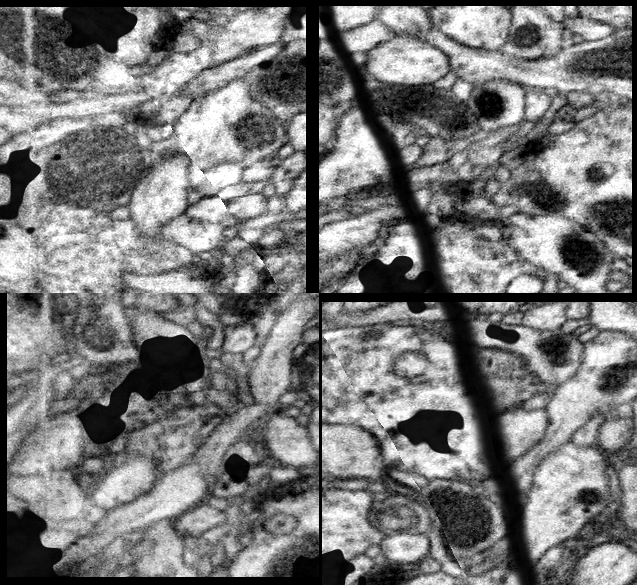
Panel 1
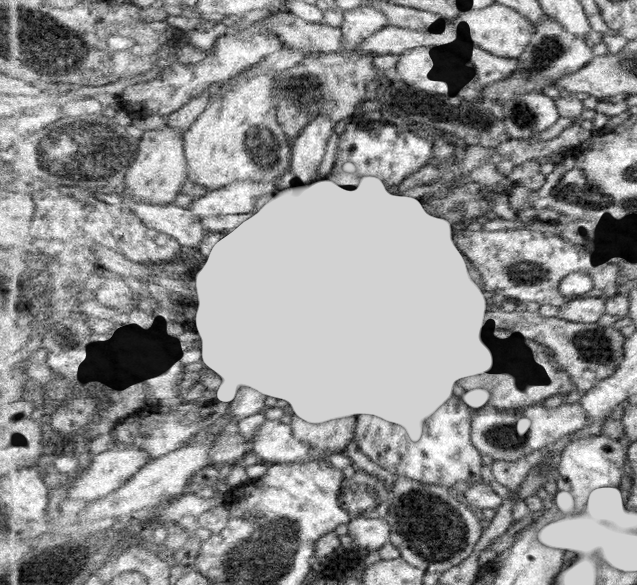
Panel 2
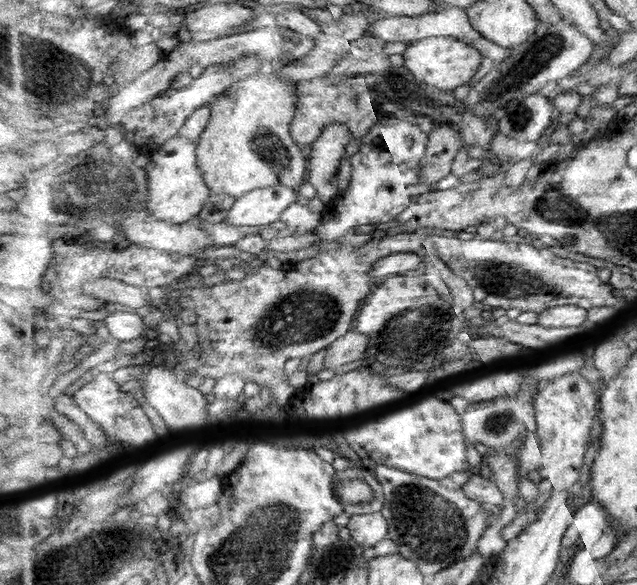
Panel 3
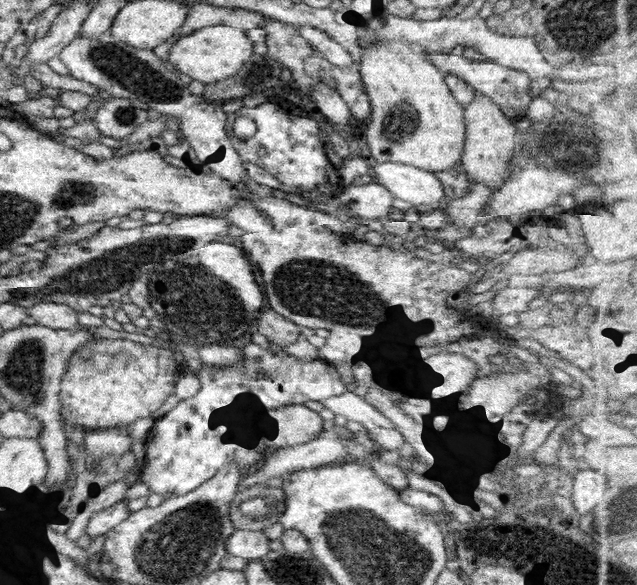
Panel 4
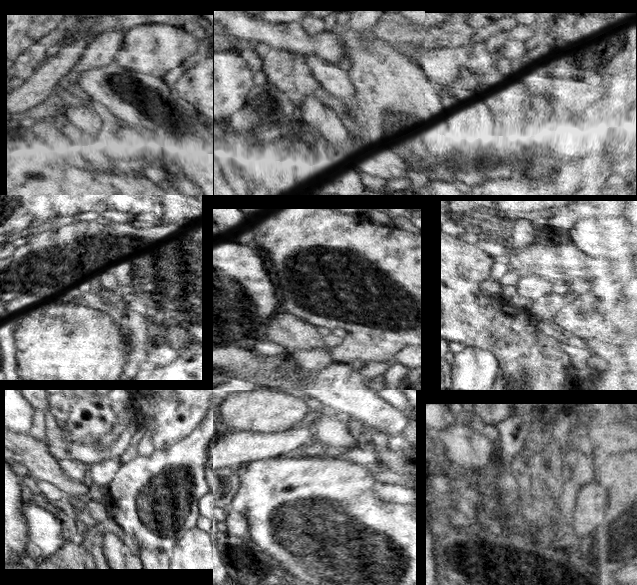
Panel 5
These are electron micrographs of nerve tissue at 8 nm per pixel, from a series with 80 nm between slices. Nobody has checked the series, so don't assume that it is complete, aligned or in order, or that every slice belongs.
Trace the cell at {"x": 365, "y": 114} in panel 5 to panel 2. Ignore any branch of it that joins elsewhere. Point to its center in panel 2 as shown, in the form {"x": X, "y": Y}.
{"x": 240, "y": 135}

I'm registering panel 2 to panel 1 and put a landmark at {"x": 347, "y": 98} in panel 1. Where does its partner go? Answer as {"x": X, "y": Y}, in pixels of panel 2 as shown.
{"x": 338, "y": 119}

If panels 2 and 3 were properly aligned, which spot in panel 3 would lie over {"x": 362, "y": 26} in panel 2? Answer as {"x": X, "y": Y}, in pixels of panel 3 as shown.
{"x": 359, "y": 16}

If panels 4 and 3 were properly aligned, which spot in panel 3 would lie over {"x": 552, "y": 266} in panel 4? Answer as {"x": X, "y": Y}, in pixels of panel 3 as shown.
{"x": 81, "y": 291}

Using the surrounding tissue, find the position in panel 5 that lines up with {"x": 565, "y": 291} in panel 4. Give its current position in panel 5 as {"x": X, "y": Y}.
{"x": 569, "y": 283}

